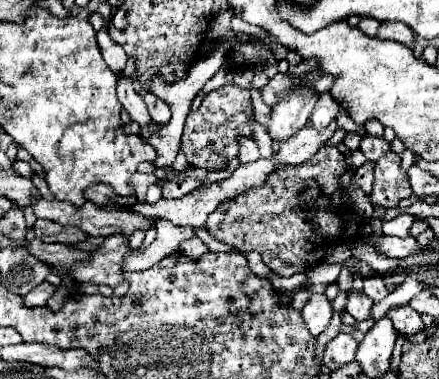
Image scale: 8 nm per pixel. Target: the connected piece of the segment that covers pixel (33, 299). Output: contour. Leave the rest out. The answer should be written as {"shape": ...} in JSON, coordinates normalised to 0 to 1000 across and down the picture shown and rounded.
{"shape":[[[98,744],[93,755],[84,755],[84,760],[71,765],[66,776],[57,776],[57,781],[52,781],[52,797],[57,797],[57,807],[71,807],[71,813],[80,813],[80,807],[103,807],[107,792],[121,781],[121,770],[125,770],[125,755],[116,755],[112,744]]]}

